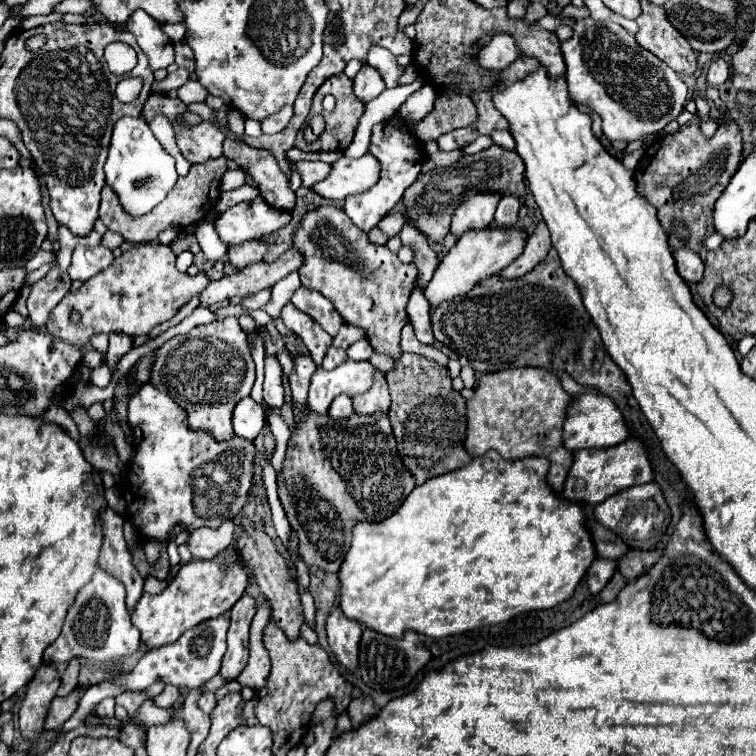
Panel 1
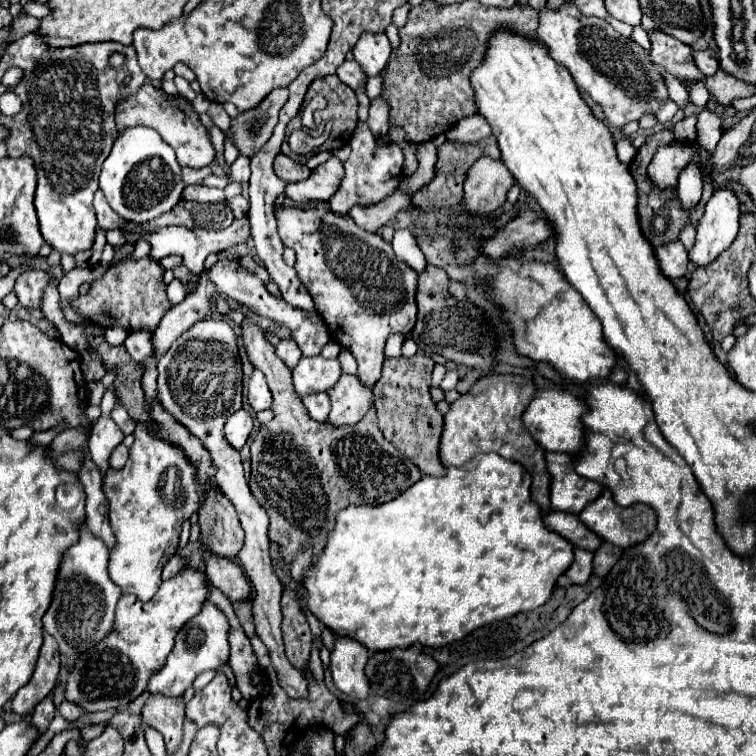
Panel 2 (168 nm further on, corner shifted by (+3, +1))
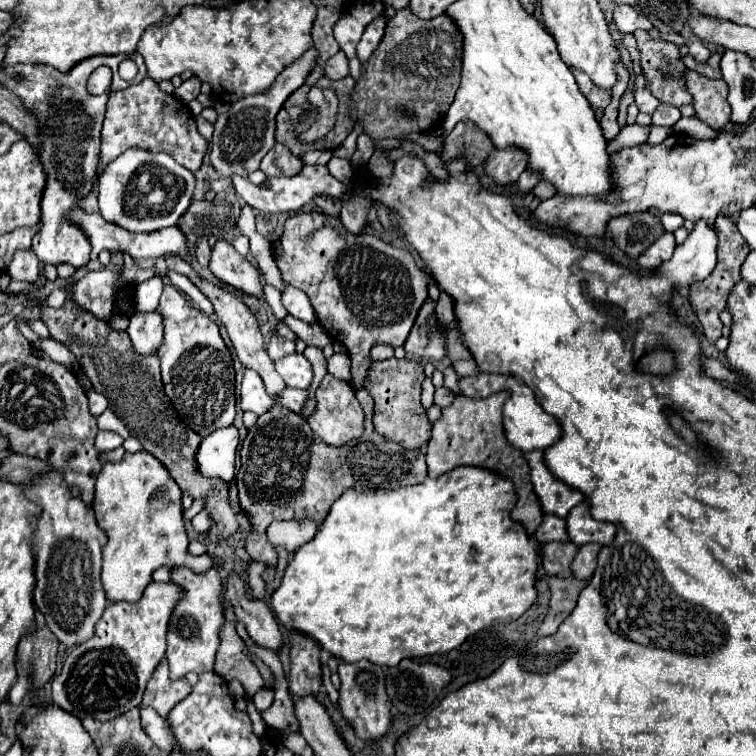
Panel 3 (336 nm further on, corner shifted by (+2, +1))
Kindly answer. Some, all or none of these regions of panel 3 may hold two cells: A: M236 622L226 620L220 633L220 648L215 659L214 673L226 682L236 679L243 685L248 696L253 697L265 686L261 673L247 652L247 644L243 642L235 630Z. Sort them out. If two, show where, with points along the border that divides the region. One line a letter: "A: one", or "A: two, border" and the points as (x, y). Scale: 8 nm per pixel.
A: one

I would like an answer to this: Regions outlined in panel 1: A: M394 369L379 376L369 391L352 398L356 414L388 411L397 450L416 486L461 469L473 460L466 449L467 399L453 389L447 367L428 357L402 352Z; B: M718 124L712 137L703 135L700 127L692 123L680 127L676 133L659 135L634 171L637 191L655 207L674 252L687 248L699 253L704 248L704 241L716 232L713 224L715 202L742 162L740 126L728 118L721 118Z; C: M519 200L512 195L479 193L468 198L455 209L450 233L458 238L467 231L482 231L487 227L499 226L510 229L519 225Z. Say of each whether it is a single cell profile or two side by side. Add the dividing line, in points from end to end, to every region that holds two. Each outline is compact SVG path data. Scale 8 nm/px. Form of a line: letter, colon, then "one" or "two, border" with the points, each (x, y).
A: two, border (385, 376), (390, 397), (388, 410)
B: one
C: two, border (502, 196), (494, 210), (493, 224)

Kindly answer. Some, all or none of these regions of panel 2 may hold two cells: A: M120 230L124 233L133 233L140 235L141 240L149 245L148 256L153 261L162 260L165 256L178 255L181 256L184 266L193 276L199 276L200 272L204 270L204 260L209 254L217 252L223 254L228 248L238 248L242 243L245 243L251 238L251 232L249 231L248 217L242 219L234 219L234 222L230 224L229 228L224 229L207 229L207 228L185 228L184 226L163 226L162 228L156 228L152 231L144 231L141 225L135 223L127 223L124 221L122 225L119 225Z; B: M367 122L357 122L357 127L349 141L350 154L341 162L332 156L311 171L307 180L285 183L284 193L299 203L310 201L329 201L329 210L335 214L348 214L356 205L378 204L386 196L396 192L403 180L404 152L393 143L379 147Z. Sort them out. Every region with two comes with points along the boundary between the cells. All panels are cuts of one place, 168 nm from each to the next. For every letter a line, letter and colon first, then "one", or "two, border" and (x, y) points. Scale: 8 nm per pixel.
A: one
B: two, border (343, 162), (344, 173), (339, 186), (329, 198), (329, 201)

